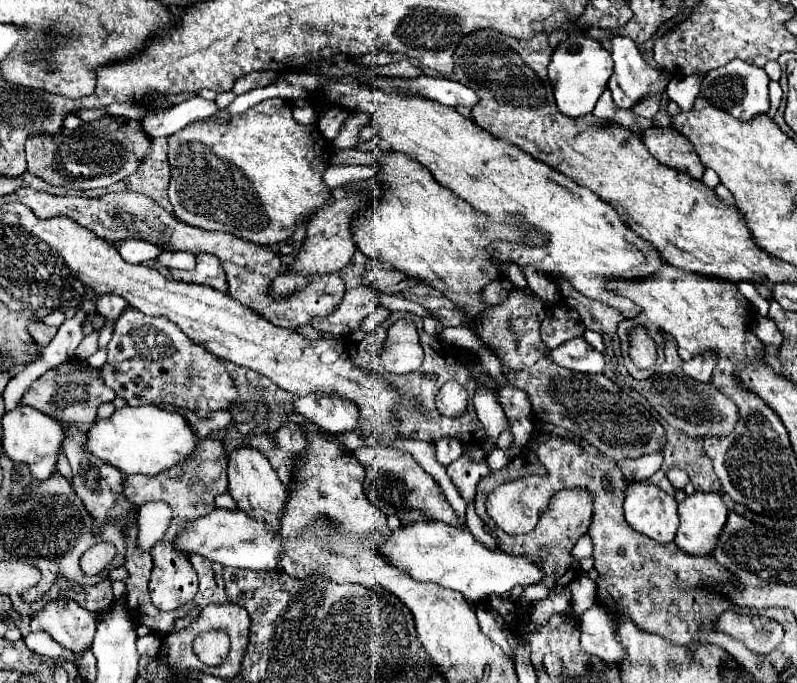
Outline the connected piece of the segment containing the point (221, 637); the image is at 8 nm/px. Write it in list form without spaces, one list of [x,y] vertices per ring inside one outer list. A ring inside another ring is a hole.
[[[211,630],[211,632],[203,632],[195,638],[193,648],[197,658],[203,664],[209,666],[217,666],[227,658],[229,652],[230,640],[226,633],[223,631]]]

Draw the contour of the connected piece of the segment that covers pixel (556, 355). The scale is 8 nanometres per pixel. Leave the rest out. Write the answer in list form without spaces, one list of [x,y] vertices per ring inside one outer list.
[[[583,336],[571,338],[569,342],[565,342],[565,346],[547,352],[547,358],[563,368],[585,374],[601,374],[605,364],[603,354],[597,352],[591,344],[587,344]]]

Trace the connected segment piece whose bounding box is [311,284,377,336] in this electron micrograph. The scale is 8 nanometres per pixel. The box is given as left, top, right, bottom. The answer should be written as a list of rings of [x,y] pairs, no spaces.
[[[365,284],[347,290],[341,300],[341,306],[337,306],[329,316],[313,318],[311,326],[315,330],[327,330],[329,334],[347,336],[351,330],[357,330],[359,324],[375,310],[375,294],[377,292],[369,290],[369,286]]]

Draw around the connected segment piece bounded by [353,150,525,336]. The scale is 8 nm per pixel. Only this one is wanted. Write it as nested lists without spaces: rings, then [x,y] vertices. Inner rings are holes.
[[[387,150],[379,162],[381,200],[357,218],[353,230],[357,248],[377,262],[389,262],[407,278],[427,282],[427,286],[443,292],[463,310],[477,336],[477,318],[487,310],[481,292],[489,282],[501,278],[501,263],[491,260],[485,246],[495,238],[517,240],[519,234],[521,238],[525,234],[515,228],[509,230],[509,226],[493,226],[485,214],[477,214],[465,200],[437,184],[425,166],[405,154]],[[477,226],[483,226],[483,232],[477,232]]]

